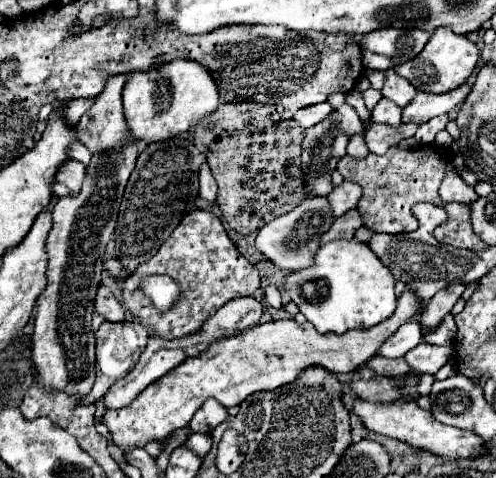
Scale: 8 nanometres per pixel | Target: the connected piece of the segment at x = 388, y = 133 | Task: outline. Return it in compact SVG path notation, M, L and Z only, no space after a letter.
M371 123L365 129L365 139L369 145L369 151L375 155L385 155L389 147L393 147L393 139L407 139L413 137L419 125L405 125L401 123L399 127L391 127L391 125L375 125Z

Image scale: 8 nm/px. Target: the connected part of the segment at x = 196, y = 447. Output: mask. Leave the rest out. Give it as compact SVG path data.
M193 433L187 439L185 445L193 447L193 451L197 451L197 455L203 455L205 457L209 453L209 449L211 449L211 437L209 435L203 435L203 433Z

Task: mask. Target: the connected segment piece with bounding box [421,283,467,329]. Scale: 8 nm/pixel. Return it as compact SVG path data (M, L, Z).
M453 285L453 287L445 287L445 291L439 291L425 307L425 311L421 313L421 327L423 329L435 329L443 317L453 309L453 305L457 303L457 299L461 297L461 293L467 289L467 285Z

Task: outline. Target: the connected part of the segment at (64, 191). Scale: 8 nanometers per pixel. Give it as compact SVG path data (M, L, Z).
M67 159L57 171L57 179L53 183L53 193L59 197L77 195L77 191L81 189L83 177L85 177L85 165L79 161Z

